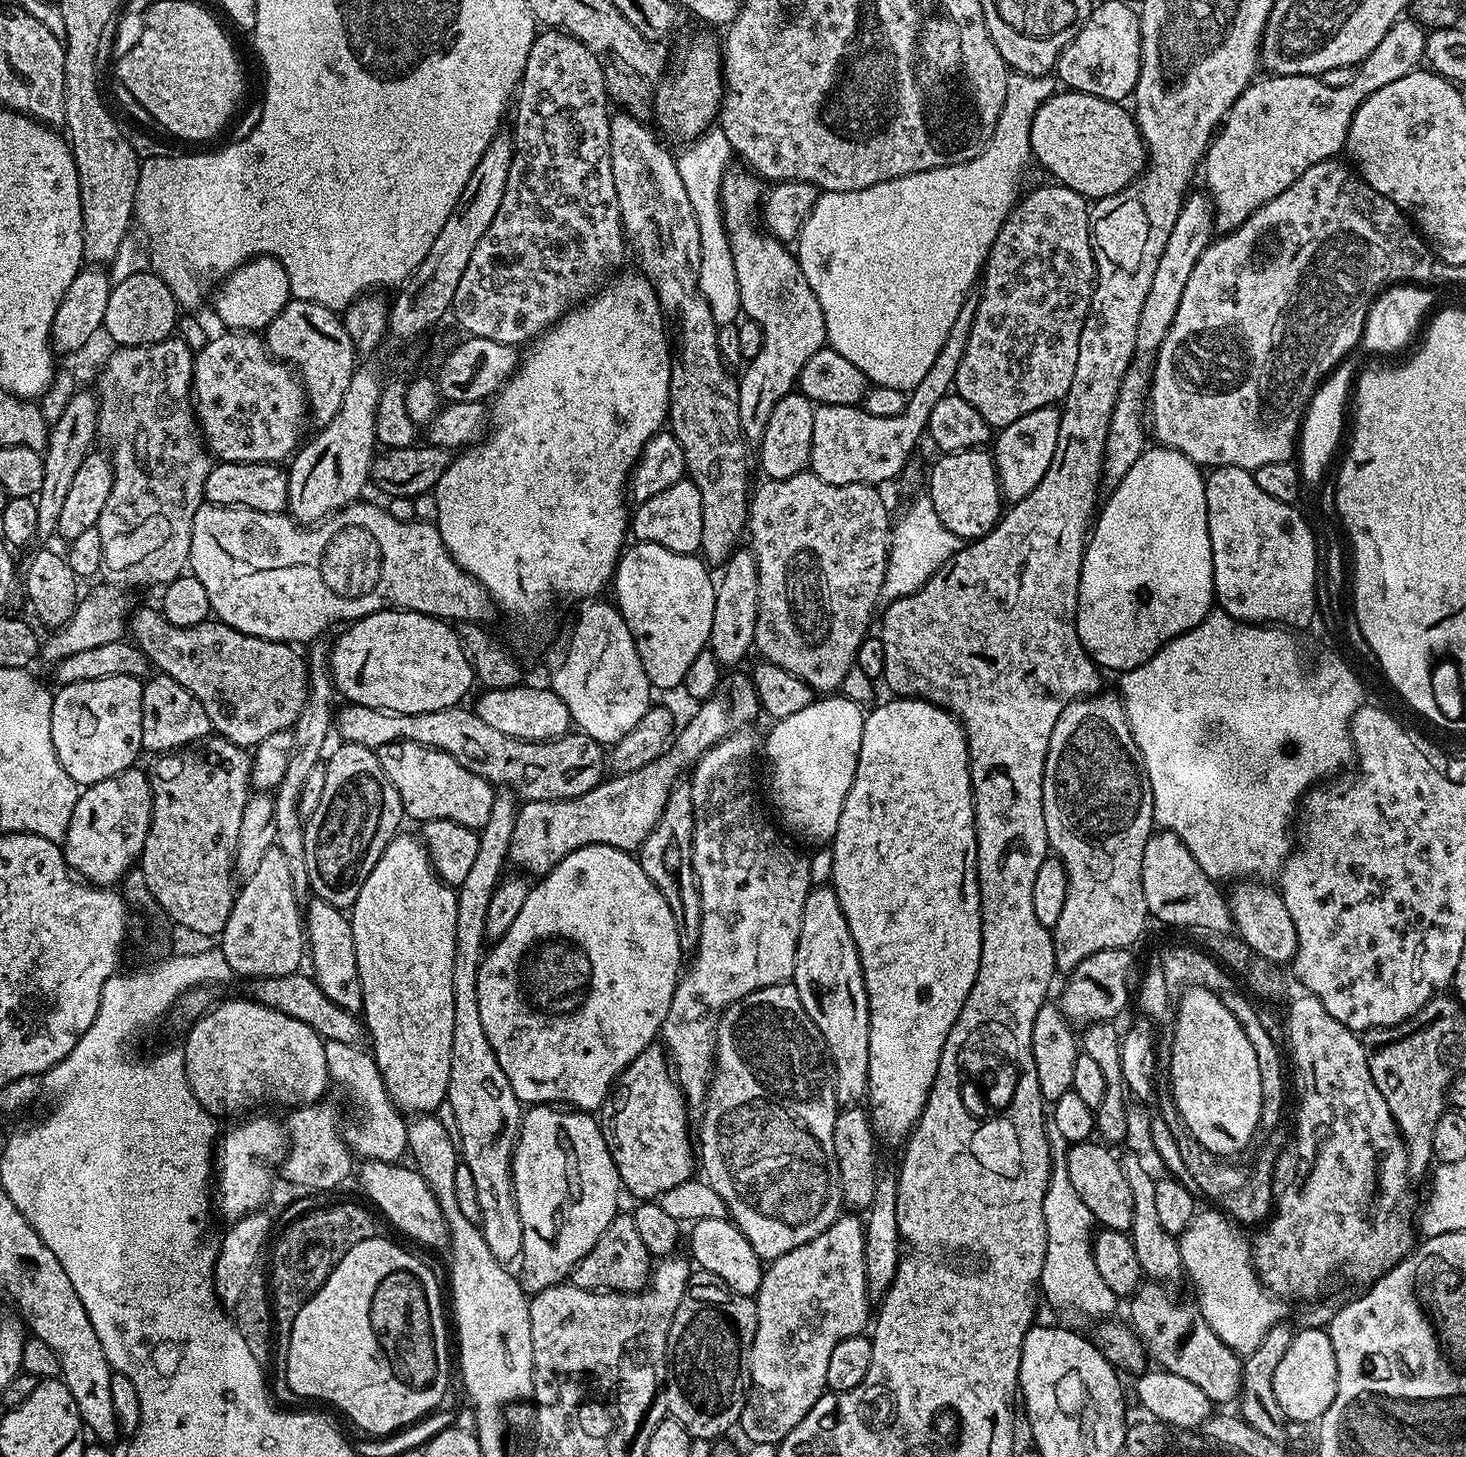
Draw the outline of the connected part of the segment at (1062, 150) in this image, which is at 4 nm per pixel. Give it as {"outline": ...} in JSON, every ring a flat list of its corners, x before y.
{"outline":[[1060,90,1051,96,1034,114,1034,122,1030,130,1032,156,1046,171,1049,177,1065,184,1079,196,1095,202,1104,196,1116,196,1123,188,1131,184,1141,175,1146,163,1146,145,1140,134,1140,125,1135,115,1124,109,1123,103,1106,98,1098,98,1094,94,1086,94,1075,90]]}

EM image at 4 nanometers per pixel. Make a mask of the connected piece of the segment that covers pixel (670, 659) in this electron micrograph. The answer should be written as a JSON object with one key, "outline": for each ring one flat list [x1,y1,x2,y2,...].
{"outline":[[636,542,625,547,620,561,616,563,616,574,614,577,614,588,616,584,616,600,614,599,615,607,620,609,622,618,626,622,626,626,630,630,630,634,636,643,638,650,638,658,642,658,642,666,646,670,646,678,652,683,653,689,660,688,677,688,679,689,686,678,686,670,690,670,690,662,694,662,694,658,698,658,698,654,708,648,708,639,710,638,710,630,714,626,714,602,716,601,716,584,714,576,710,571,709,565,705,563,699,555,689,554,687,552,675,552,674,550,666,550,666,546,658,546,657,544,646,544]]}

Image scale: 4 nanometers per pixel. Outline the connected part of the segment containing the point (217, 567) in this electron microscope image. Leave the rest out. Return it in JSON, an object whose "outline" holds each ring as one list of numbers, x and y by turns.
{"outline":[[364,503,348,504,315,526,301,526,291,515,278,512,201,504,194,518,190,546,194,564,196,560,194,575,206,586,215,619,242,634,285,642,312,642,335,620,351,622,389,610,420,612,445,622,487,621,487,616,494,612,492,597,454,562,435,523,396,521,387,507]]}

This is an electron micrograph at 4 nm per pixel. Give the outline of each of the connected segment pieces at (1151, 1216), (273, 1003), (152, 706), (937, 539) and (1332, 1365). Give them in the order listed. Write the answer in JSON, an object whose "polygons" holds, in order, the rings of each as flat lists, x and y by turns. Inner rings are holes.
{"polygons":[[[1131,1150,1121,1155,1123,1174,1134,1194,1134,1222,1130,1229,1134,1254,1138,1254,1141,1273,1149,1281,1159,1282,1165,1286,1172,1286,1179,1276,1185,1275,1184,1263,1180,1257,1180,1241,1171,1236,1166,1230,1162,1230,1155,1205,1156,1181,1150,1178,1141,1168,1138,1156]],[[299,971,285,976,257,976,251,984,253,992,251,995,256,1003,278,1010,290,1018,298,1018,298,1022,306,1022,306,1026,310,1026,324,1040,333,1039,354,1045,361,1043,361,1021,353,1013,342,1010,342,1006,334,1006,334,1002,330,1002,330,998,322,994,322,990,311,975]],[[163,674,154,676,144,684,142,694,143,751,152,752,151,754,172,754,203,741,212,732,212,723,206,710,202,710,202,702,198,702,198,698,194,698,188,688,174,682,174,678]],[[920,494,897,520,895,517,894,527,890,532,888,568,884,571,884,581,880,587,881,601,891,602,914,594,961,546,960,537,942,526,942,518,938,518,934,502,928,495]],[[1304,1328,1297,1331,1290,1342,1290,1350,1282,1354,1282,1362,1278,1362,1278,1370,1274,1370,1274,1398,1278,1402,1281,1413,1289,1421,1296,1421,1308,1426,1312,1420,1319,1421,1320,1417,1334,1402,1338,1366,1334,1346,1330,1342,1327,1331,1320,1328]]]}

